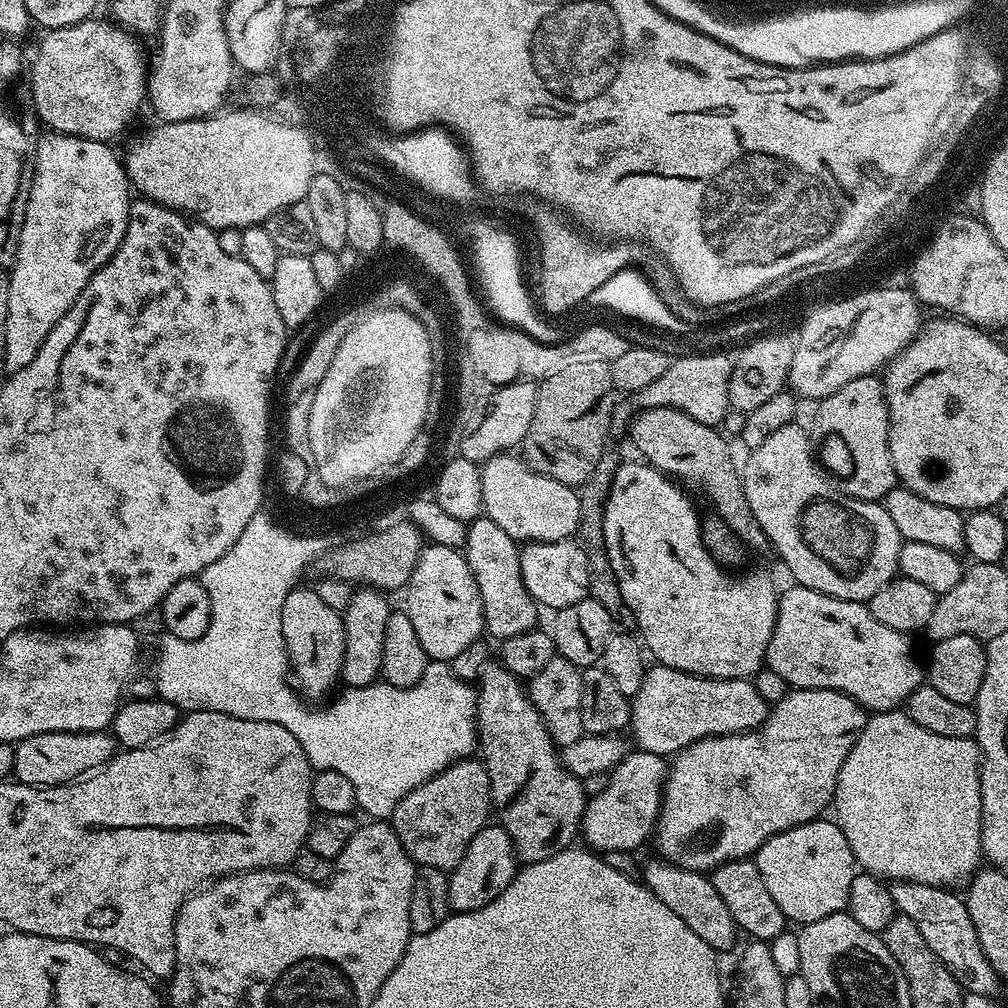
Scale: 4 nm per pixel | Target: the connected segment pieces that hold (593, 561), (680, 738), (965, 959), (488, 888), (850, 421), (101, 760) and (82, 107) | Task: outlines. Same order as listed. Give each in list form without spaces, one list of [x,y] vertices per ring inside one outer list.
[[[612,450],[605,451],[604,456],[594,466],[590,478],[581,484],[578,489],[580,498],[580,527],[578,529],[578,540],[584,549],[588,559],[588,596],[593,600],[602,602],[606,610],[612,616],[613,621],[621,629],[628,630],[633,627],[632,612],[624,604],[622,590],[618,590],[618,578],[612,572],[608,551],[604,545],[604,503],[608,501],[608,491],[612,485],[612,476],[616,473],[618,459]]]
[[[656,664],[645,671],[642,686],[638,686],[638,694],[631,697],[630,703],[630,733],[636,739],[635,747],[641,752],[658,754],[665,758],[675,756],[686,746],[707,736],[738,736],[742,732],[754,730],[762,726],[770,711],[770,704],[758,694],[751,679],[716,680],[713,676],[695,676],[689,672],[674,670],[665,664]]]
[[[895,881],[891,885],[892,897],[897,913],[903,914],[918,926],[926,946],[934,954],[942,966],[955,978],[965,993],[973,992],[983,996],[995,997],[996,991],[1002,987],[994,966],[986,958],[982,946],[978,942],[978,934],[974,930],[974,922],[970,922],[967,903],[955,895],[955,891],[946,888],[935,888],[929,884],[918,882]]]
[[[489,822],[478,834],[474,834],[474,842],[466,846],[466,854],[462,862],[453,868],[448,877],[450,890],[450,909],[453,913],[473,912],[498,898],[506,886],[515,878],[518,871],[516,848],[512,845],[510,834],[501,828],[499,823]]]
[[[876,374],[854,378],[854,382],[846,382],[842,390],[819,401],[815,408],[815,435],[840,434],[838,442],[844,446],[846,454],[856,460],[852,480],[846,476],[842,481],[846,482],[846,495],[859,500],[883,501],[884,495],[898,484],[888,445],[888,404],[884,400],[883,379]]]
[[[107,731],[47,732],[34,734],[15,745],[12,776],[35,788],[53,788],[73,783],[101,768],[112,759],[118,745]]]
[[[89,18],[74,26],[50,28],[43,33],[32,64],[30,60],[30,104],[37,121],[49,132],[112,142],[131,122],[140,103],[145,103],[150,64],[144,61],[144,52],[136,41],[139,39],[133,33],[111,19],[96,19]]]

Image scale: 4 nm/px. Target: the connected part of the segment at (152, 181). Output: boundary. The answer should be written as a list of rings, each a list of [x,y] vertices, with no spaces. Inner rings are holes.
[[[251,107],[236,108],[233,112],[221,110],[211,116],[206,116],[202,120],[187,120],[186,122],[160,122],[155,125],[137,144],[132,144],[128,148],[128,153],[123,153],[124,168],[128,172],[128,179],[131,187],[136,188],[141,197],[145,200],[153,200],[156,204],[161,204],[163,208],[173,208],[175,212],[185,214],[194,214],[195,219],[199,220],[208,228],[221,230],[224,228],[239,228],[241,230],[249,228],[251,224],[263,224],[269,220],[278,210],[282,210],[287,204],[296,204],[304,199],[306,190],[310,186],[312,177],[317,171],[316,152],[312,149],[312,140],[304,133],[303,127],[294,124],[285,124],[279,118],[273,118],[259,110],[253,110]]]

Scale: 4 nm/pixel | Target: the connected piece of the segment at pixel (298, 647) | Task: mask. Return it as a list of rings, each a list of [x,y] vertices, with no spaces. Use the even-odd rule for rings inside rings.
[[[297,586],[293,588],[290,594],[286,594],[286,602],[282,602],[282,638],[286,642],[286,650],[288,651],[288,663],[290,665],[290,676],[294,681],[295,687],[301,696],[308,702],[320,702],[324,695],[331,690],[340,680],[340,668],[344,664],[344,617],[339,612],[330,610],[330,606],[326,606],[326,602],[322,602],[322,598],[318,598],[318,594],[311,587],[303,588]]]

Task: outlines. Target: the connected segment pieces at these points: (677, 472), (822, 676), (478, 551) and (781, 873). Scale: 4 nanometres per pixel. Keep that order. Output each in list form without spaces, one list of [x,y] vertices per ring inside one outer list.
[[[646,408],[637,413],[632,420],[632,444],[644,455],[641,457],[659,472],[697,484],[716,507],[713,508],[715,515],[730,526],[745,549],[752,551],[753,548],[756,552],[767,549],[768,539],[758,526],[754,510],[744,493],[744,477],[732,461],[732,448],[727,444],[729,441],[713,425],[698,422],[690,418],[690,414],[682,414],[682,410]]]
[[[791,586],[779,593],[778,599],[780,605],[776,611],[776,625],[772,631],[770,638],[770,646],[768,647],[768,654],[766,657],[767,667],[774,670],[775,673],[785,680],[788,686],[793,689],[798,688],[829,688],[830,690],[838,690],[844,692],[848,696],[853,696],[863,708],[869,713],[874,712],[891,712],[899,709],[910,698],[910,694],[914,694],[914,690],[919,688],[921,684],[925,683],[926,672],[920,664],[916,661],[916,656],[912,653],[912,644],[907,635],[898,630],[890,630],[890,626],[882,626],[882,622],[878,622],[878,618],[874,618],[874,614],[868,608],[867,603],[859,600],[843,600],[842,598],[830,598],[826,594],[822,594],[818,590],[810,590],[809,588],[801,588],[799,586]]]
[[[481,515],[467,525],[468,537],[464,540],[463,553],[472,573],[476,575],[478,590],[482,594],[484,626],[487,635],[495,638],[513,636],[537,627],[538,605],[526,590],[520,573],[520,548],[517,541],[502,530],[488,516]]]
[[[835,819],[811,820],[774,834],[758,849],[754,859],[762,882],[766,882],[766,890],[778,902],[785,921],[803,926],[847,909],[850,882],[858,875],[858,865],[846,834],[842,834]]]

